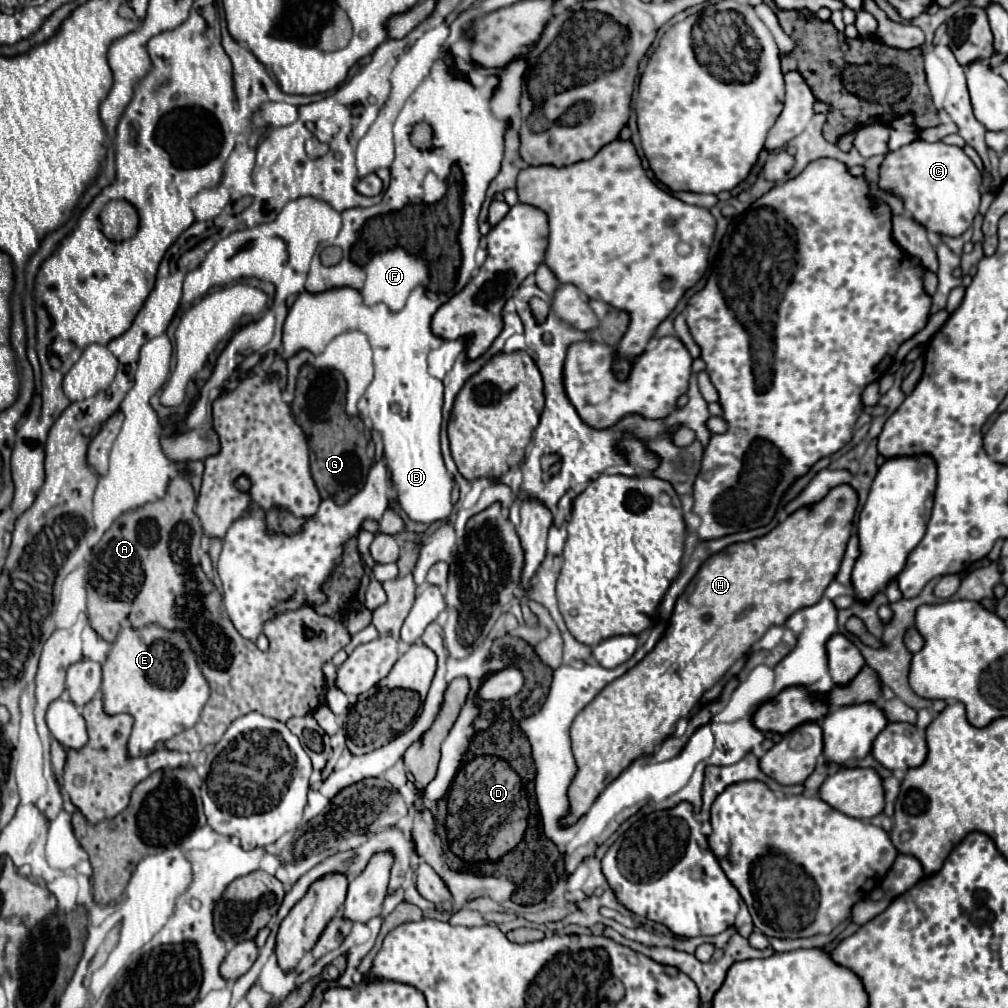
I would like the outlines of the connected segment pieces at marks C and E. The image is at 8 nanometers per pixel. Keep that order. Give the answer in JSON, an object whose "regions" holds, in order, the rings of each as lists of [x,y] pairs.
{"regions":[[[[917,139],[899,151],[887,153],[881,165],[879,187],[903,197],[905,211],[913,215],[915,221],[925,225],[925,229],[949,237],[959,237],[971,227],[979,211],[981,193],[975,181],[979,175],[979,169],[961,147],[945,145],[941,141],[927,143]]],[[[161,627],[119,631],[103,663],[103,709],[107,715],[127,713],[133,717],[133,731],[127,743],[127,755],[139,757],[155,751],[161,743],[199,721],[201,709],[209,699],[209,687],[197,667],[181,631],[163,631]]]]}

